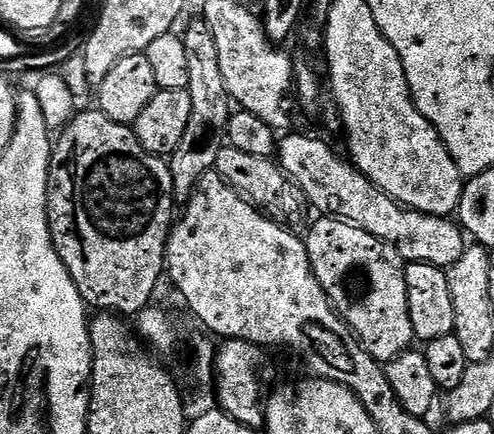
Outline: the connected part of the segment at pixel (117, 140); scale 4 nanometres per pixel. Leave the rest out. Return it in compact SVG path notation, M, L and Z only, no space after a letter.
M99 108L92 109L85 111L82 109L74 113L72 120L65 125L64 130L56 135L53 159L49 161L49 231L55 252L59 252L59 260L63 260L75 288L79 288L79 296L85 302L86 307L93 309L94 306L94 311L108 312L118 316L136 316L152 303L149 301L152 300L161 278L163 282L163 275L166 273L165 245L169 243L169 231L175 221L173 181L168 161L160 154L147 152L139 144L132 125L124 126L108 118Z

